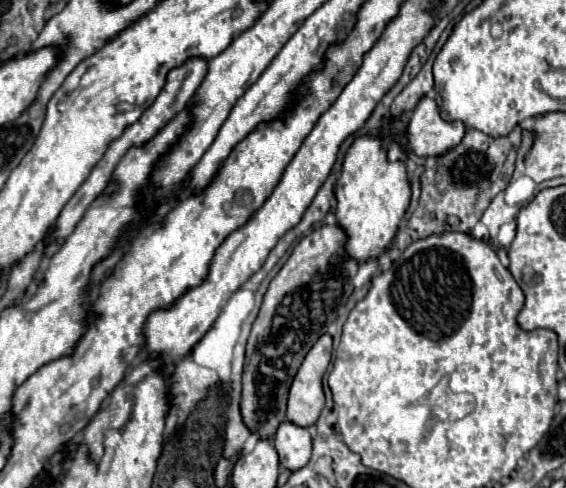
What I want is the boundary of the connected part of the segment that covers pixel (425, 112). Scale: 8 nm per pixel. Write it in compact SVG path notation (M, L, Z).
M428 95L420 97L412 111L410 123L406 127L406 141L412 153L420 157L444 155L444 151L456 147L464 137L464 123L444 121L440 117L438 105Z

